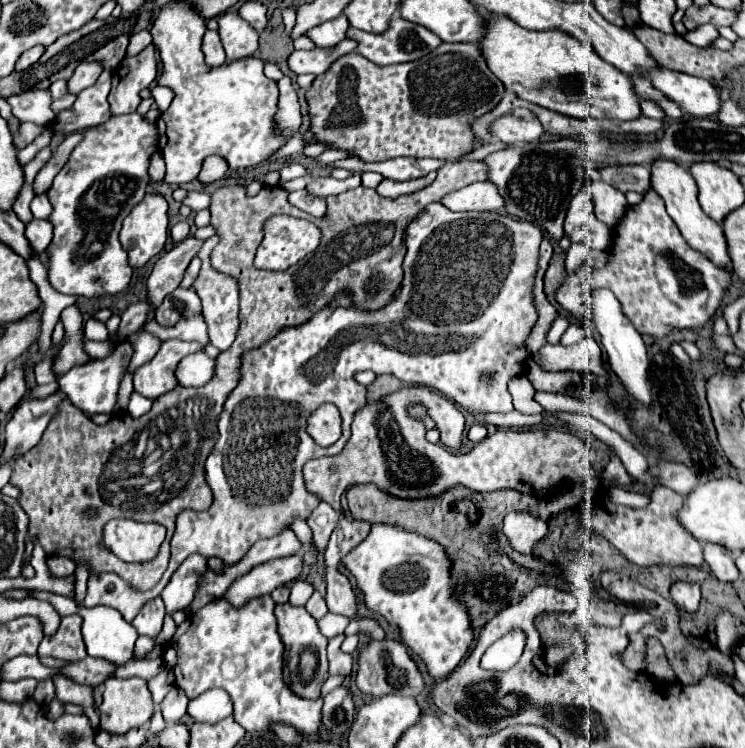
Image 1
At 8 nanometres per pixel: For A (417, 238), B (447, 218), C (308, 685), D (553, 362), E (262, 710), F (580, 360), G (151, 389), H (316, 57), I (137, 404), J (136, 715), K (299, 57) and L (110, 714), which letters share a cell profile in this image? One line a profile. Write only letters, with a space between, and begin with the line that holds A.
A B
C
D F
E
G
H K
I
J L

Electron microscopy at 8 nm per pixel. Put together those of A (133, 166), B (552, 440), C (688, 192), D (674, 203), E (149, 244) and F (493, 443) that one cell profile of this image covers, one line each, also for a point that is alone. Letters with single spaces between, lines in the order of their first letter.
A
B F
C D
E

